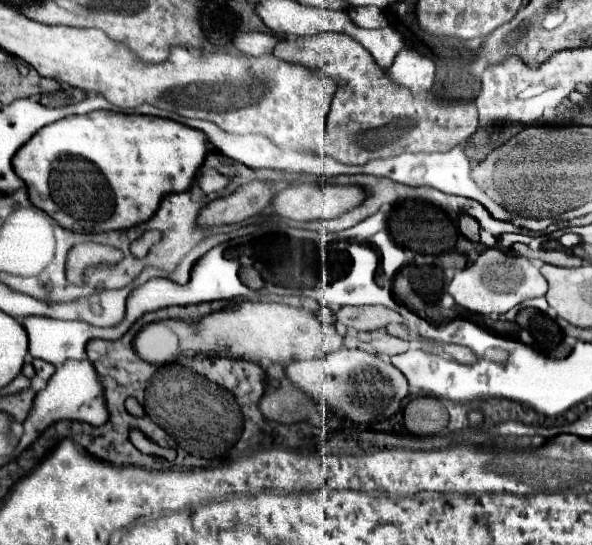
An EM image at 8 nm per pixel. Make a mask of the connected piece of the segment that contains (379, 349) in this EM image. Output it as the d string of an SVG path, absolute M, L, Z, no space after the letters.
M384 329L372 331L370 333L370 341L368 341L368 349L372 349L374 353L382 355L382 357L392 357L396 353L404 353L410 349L410 343L398 337L388 335Z

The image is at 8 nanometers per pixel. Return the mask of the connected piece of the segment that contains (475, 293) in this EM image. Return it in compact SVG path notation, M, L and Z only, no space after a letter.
M486 249L484 253L480 253L480 257L470 267L456 271L448 287L448 293L460 307L480 315L502 315L526 299L544 297L546 291L548 283L532 261L528 261L526 257L504 255L500 249Z

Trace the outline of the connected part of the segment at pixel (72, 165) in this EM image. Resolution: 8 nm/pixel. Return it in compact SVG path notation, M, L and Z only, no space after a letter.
M94 111L42 127L16 151L12 167L26 183L30 203L48 213L60 227L76 233L104 233L144 223L154 215L164 195L188 191L206 157L206 145L208 141L202 131L184 127L172 119Z

